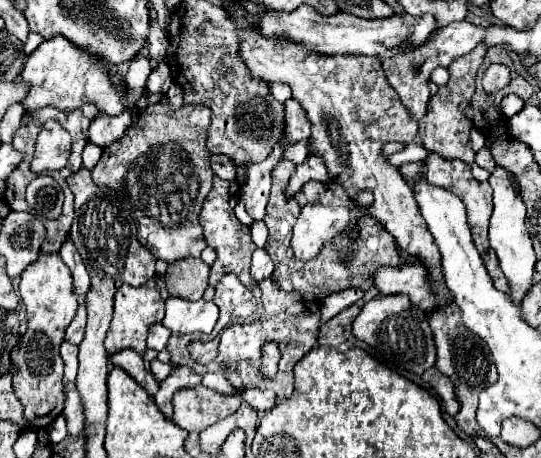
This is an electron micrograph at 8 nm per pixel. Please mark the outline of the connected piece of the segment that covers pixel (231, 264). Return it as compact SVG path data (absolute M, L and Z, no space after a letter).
M214 176L212 180L212 190L208 192L206 200L204 200L204 206L202 206L202 212L198 216L198 222L204 230L204 240L206 244L216 250L216 262L210 266L210 286L214 286L224 274L230 274L234 272L240 281L249 287L251 284L253 287L257 286L250 274L250 258L252 258L252 252L256 250L254 242L250 240L250 228L248 226L242 226L236 216L234 216L234 206L240 198L240 184L238 182L226 182L226 180L220 180L218 176Z

